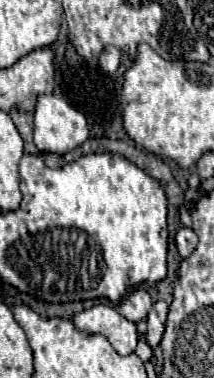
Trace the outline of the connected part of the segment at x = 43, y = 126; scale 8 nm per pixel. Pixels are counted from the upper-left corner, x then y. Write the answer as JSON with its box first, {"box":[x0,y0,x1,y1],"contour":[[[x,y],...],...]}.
{"box":[35,94,89,154],"contour":[[[43,94],[35,108],[35,146],[39,152],[67,154],[89,138],[85,116],[67,100]]]}

